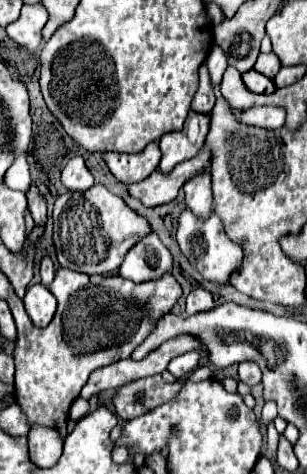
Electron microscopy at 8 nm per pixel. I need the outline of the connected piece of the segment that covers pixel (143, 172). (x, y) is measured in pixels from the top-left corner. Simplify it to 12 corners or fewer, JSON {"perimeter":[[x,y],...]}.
{"perimeter":[[158,143],[142,153],[108,151],[104,163],[126,185],[158,167]]}

